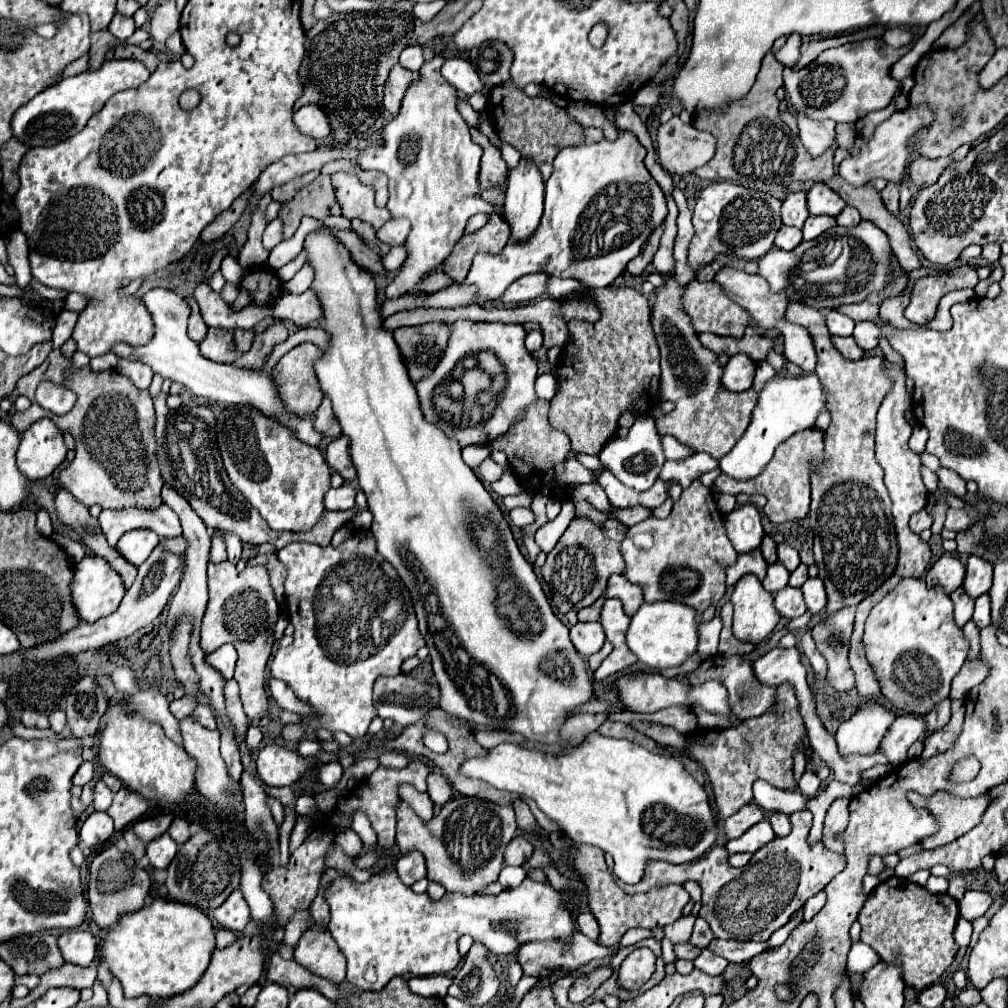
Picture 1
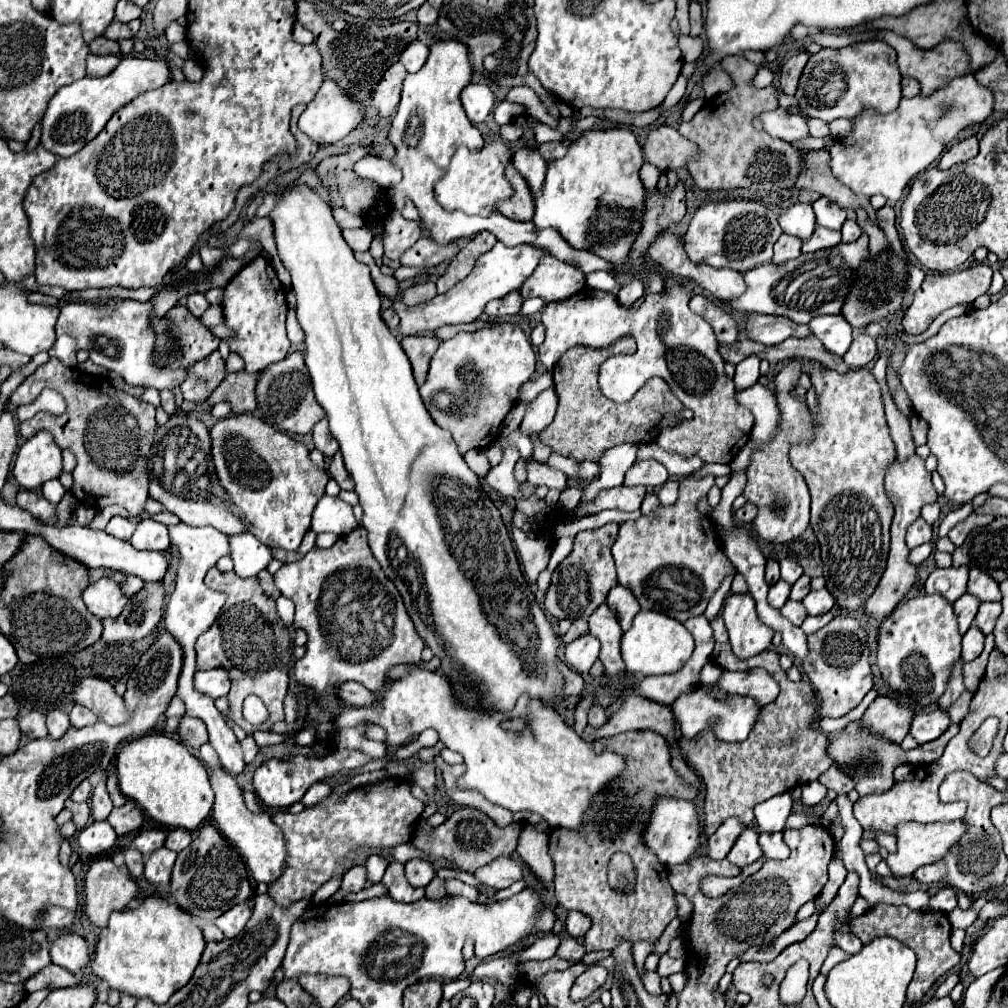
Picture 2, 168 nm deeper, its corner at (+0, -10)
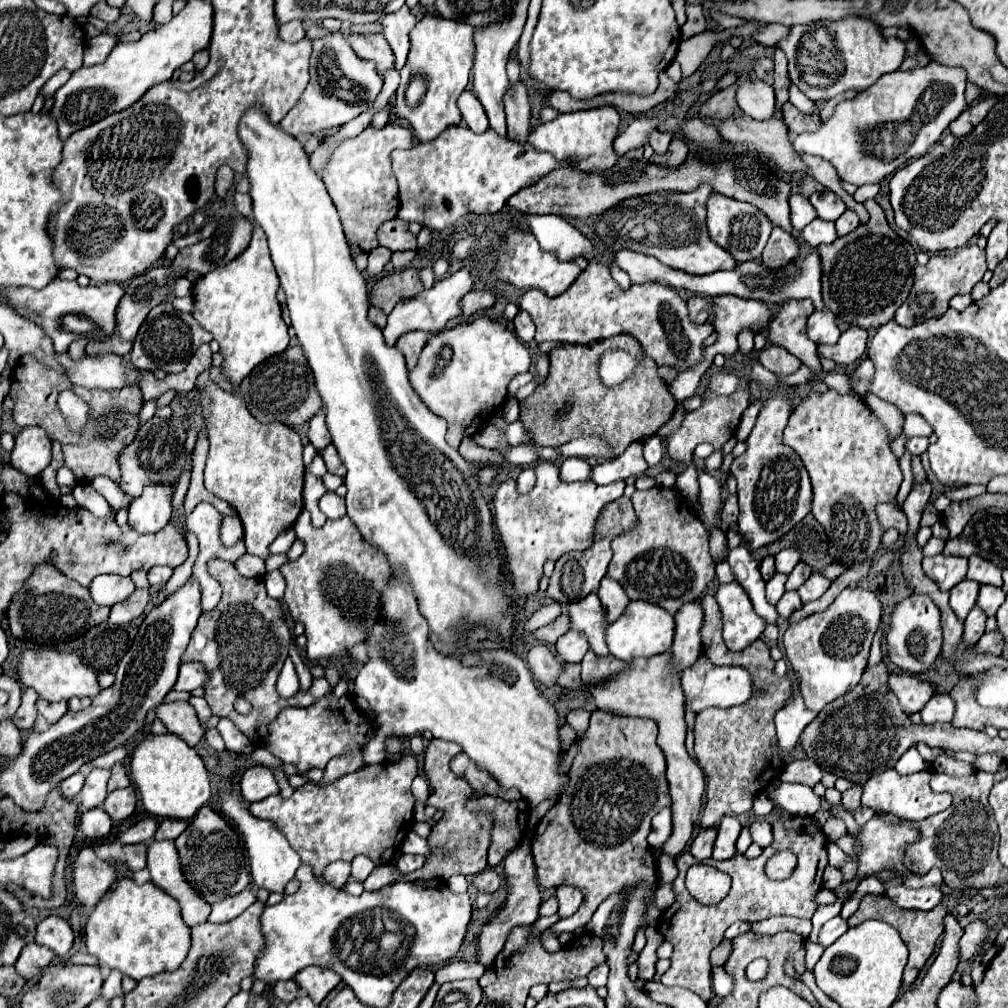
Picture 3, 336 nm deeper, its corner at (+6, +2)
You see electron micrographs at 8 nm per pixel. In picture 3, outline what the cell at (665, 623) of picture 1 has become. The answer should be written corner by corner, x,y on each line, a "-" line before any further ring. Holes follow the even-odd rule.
633,600
627,604
625,612
613,624
607,626
605,642
607,642
609,652
615,658
619,658
623,662
631,662
641,656
649,658
649,656
667,652
673,644
673,634
675,634
675,622
669,612
665,612
663,608
659,608
655,604

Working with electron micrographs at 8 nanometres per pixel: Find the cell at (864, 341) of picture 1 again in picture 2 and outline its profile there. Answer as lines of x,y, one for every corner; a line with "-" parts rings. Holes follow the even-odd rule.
859,332
853,338
851,348
847,350
847,354
843,356
843,360
849,364
849,368
863,368
865,364
869,364
871,360
875,360
877,356
877,346
875,340
863,332

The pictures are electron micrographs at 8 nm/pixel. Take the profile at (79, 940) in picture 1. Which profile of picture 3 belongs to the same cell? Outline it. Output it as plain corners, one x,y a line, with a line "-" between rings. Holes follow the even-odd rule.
47,916
37,924
35,942
51,948
59,958
63,958
73,944
73,930
67,920
59,916

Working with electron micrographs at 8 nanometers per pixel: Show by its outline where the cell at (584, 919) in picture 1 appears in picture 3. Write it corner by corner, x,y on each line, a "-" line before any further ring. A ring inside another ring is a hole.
559,886
557,888
557,900
559,900
559,916
567,918
577,912
583,896
575,886

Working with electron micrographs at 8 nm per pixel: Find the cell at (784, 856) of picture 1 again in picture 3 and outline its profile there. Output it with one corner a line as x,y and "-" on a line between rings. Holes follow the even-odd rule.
783,814
777,824
773,824
773,842
763,850
763,854
759,858
745,858
743,854
737,854
729,860
713,860
707,858
701,864
713,866
723,870
725,874
731,876
731,890
727,894
727,898
723,902
719,902
717,906
703,906
699,904
685,888
685,874
689,870
689,866
693,866
693,856
689,852
683,852
677,858
677,868
679,868
679,876
673,882
673,890
675,890
675,902
671,908
665,910
665,914
661,914
659,924
661,924
661,936
673,944
673,956
671,956
671,968
661,976
661,982
665,986
681,986
687,988
691,992
695,992
697,996
701,996
703,1000
709,1000
711,996
711,962
709,962
709,954
711,950
723,940
725,930
743,920
743,922
759,922
771,916
797,916
797,918
807,918
811,920
813,912
817,910
817,902
815,896
823,884
823,868
827,866
827,838
825,834
813,824
813,820
809,816
791,816
791,814
-
777,850
791,850
797,858
799,858
799,866
793,872
791,878
781,880
781,882
773,882
765,876
765,862
771,854
775,854

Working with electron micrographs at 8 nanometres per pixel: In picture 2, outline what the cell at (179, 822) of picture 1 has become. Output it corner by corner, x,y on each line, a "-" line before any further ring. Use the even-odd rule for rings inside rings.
175,828
175,830
169,832
169,836
165,840
165,846
171,848
171,850
175,850
175,852
181,852
183,848
187,848
191,844
191,840
193,840
191,832
181,830
181,828

